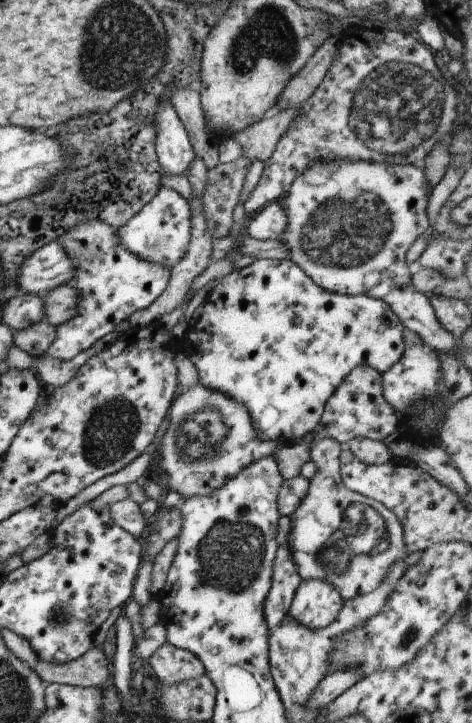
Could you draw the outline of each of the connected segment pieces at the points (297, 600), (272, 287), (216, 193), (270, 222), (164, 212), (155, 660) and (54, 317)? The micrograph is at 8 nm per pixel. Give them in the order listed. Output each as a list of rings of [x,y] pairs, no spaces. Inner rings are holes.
[[[303,580],[291,603],[289,618],[312,631],[324,629],[333,624],[343,604],[334,586],[320,580]]]
[[[256,259],[254,263],[246,266],[245,268],[238,269],[233,271],[230,275],[223,277],[220,281],[215,282],[215,286],[210,294],[209,302],[203,309],[203,314],[201,318],[194,324],[189,326],[188,336],[186,339],[187,342],[187,353],[190,357],[190,360],[196,365],[196,370],[198,371],[198,376],[200,378],[200,384],[204,386],[204,388],[208,388],[209,390],[215,391],[219,394],[224,394],[228,396],[232,401],[238,402],[240,405],[243,405],[247,412],[249,413],[251,419],[251,426],[254,430],[254,433],[257,435],[257,438],[263,442],[272,442],[280,441],[282,439],[282,444],[278,446],[280,448],[282,445],[286,445],[287,443],[294,443],[296,441],[300,441],[304,439],[309,433],[312,433],[318,426],[321,424],[321,419],[324,413],[324,408],[327,406],[328,400],[336,393],[336,390],[343,384],[343,381],[352,373],[352,370],[355,370],[358,366],[367,365],[370,369],[375,369],[378,373],[382,374],[386,372],[386,370],[392,369],[392,366],[400,360],[402,354],[405,352],[404,345],[404,329],[405,327],[402,325],[402,322],[395,316],[395,313],[382,301],[376,298],[373,298],[370,295],[358,294],[358,295],[348,295],[348,294],[337,294],[330,293],[329,291],[323,290],[320,286],[317,286],[308,274],[297,266],[291,259],[279,260],[279,259]]]
[[[242,156],[208,170],[202,214],[215,238],[223,239],[229,234],[234,222],[233,211],[239,204],[251,160]]]
[[[275,201],[249,218],[244,232],[254,239],[279,239],[284,235],[287,225],[286,210],[279,201]]]
[[[164,187],[125,226],[117,230],[122,246],[141,260],[173,269],[187,254],[191,240],[191,208],[176,190]]]
[[[169,643],[156,650],[148,660],[156,681],[166,687],[188,681],[192,676],[205,674],[202,662],[194,654]]]
[[[71,284],[63,285],[46,293],[43,302],[46,320],[54,327],[60,327],[78,315],[81,292]]]

